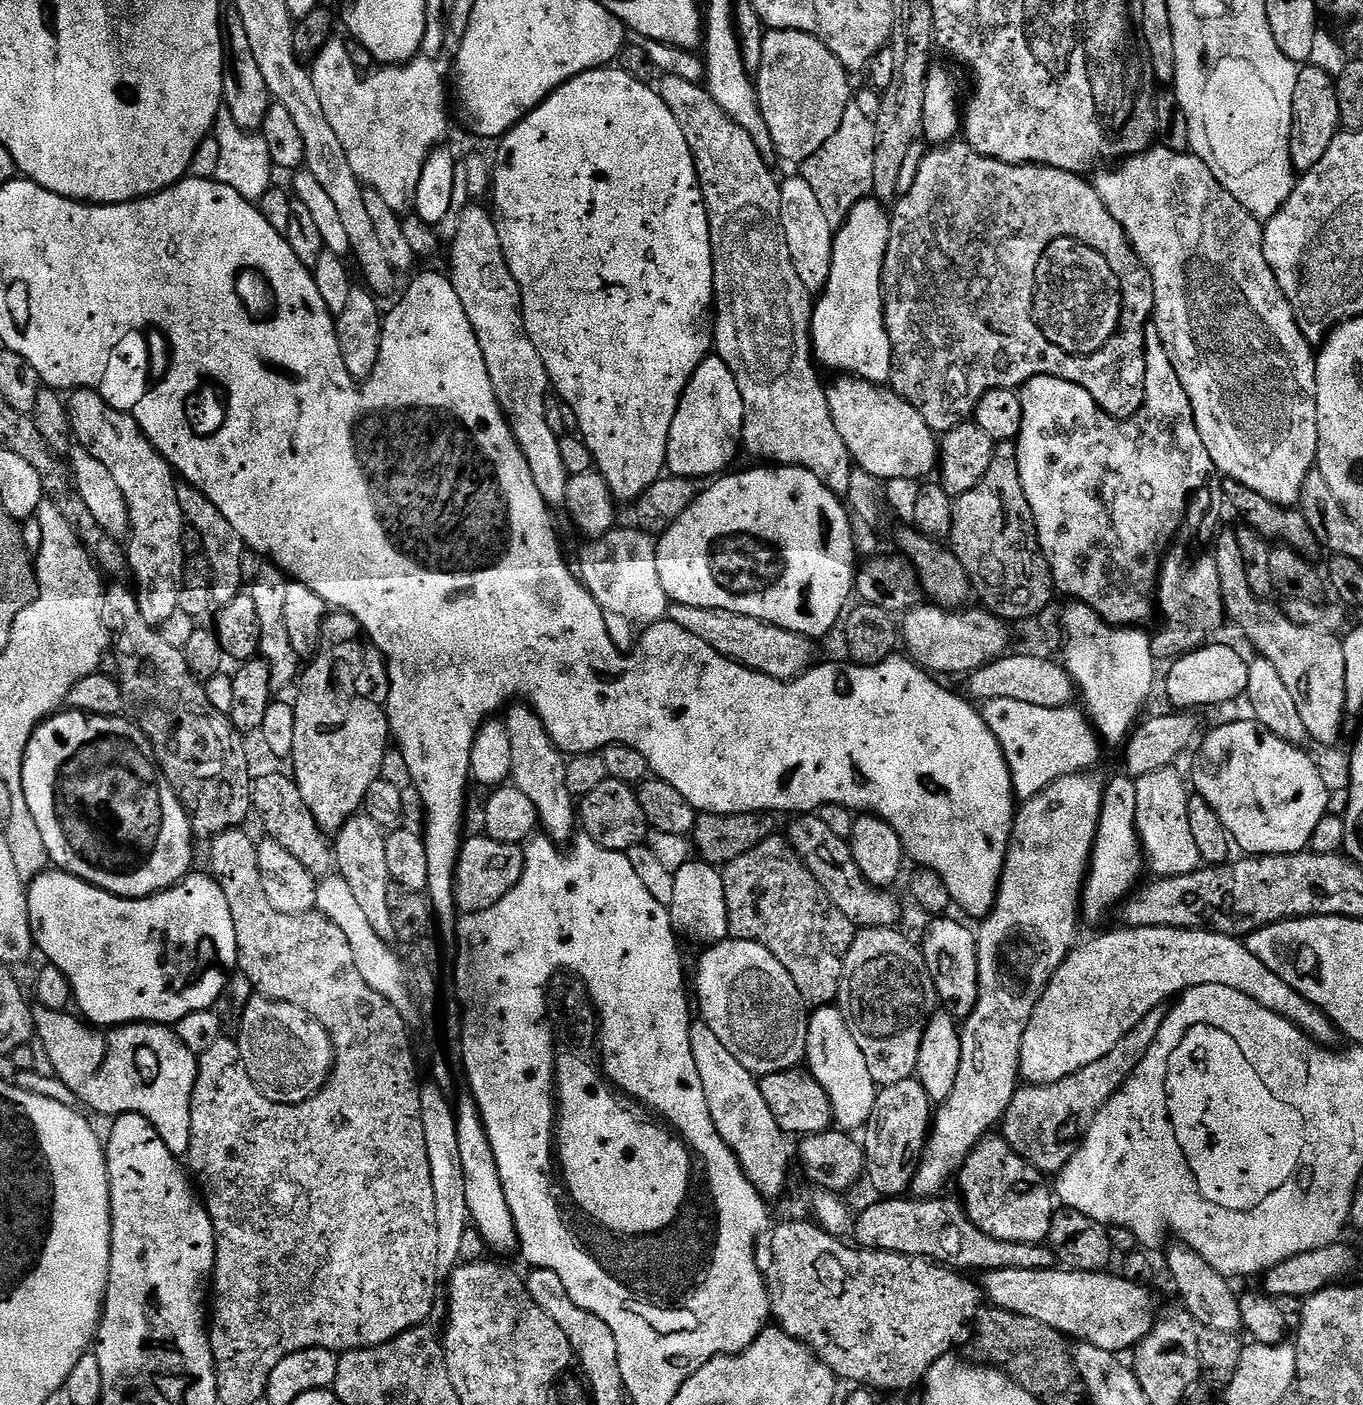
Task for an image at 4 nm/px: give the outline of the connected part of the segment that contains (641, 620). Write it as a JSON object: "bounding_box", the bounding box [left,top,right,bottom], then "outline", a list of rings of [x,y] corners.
{"bounding_box":[578,535,670,634],"outline":[[[635,535],[586,545],[580,552],[578,576],[599,606],[608,629],[633,628],[636,634],[643,634],[667,617],[670,601],[666,590],[662,590],[662,578],[658,578],[653,537]]]}

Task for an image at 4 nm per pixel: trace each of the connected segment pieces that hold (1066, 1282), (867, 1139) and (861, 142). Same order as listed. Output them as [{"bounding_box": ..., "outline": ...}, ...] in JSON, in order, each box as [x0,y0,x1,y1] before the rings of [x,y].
[{"bounding_box":[983,1270,1154,1354],"outline":[[[1000,1270],[983,1277],[983,1291],[1001,1313],[1033,1320],[1061,1337],[1069,1336],[1072,1342],[1083,1342],[1113,1354],[1135,1349],[1154,1327],[1147,1287],[1128,1284],[1123,1278],[1107,1280],[1107,1275],[1090,1272],[1060,1270],[1057,1276],[1051,1276],[1048,1272],[1028,1271]]]},{"bounding_box":[862,1078,934,1198],"outline":[[[916,1078],[895,1084],[893,1088],[881,1091],[874,1102],[872,1117],[868,1119],[863,1129],[862,1147],[864,1149],[864,1171],[866,1180],[872,1183],[872,1188],[880,1198],[900,1198],[904,1191],[913,1187],[916,1169],[926,1151],[926,1137],[934,1120],[934,1106],[926,1094],[926,1090]]]},{"bounding_box":[802,103,876,230],"outline":[[[859,103],[849,104],[842,118],[842,126],[838,126],[838,134],[818,150],[818,154],[811,156],[802,168],[802,177],[814,190],[814,198],[818,198],[818,206],[822,206],[822,214],[826,214],[826,222],[833,230],[839,229],[840,225],[848,219],[852,208],[861,200],[867,200],[873,195],[872,183],[874,182],[874,150],[876,149],[876,125],[873,117],[868,116],[864,109],[859,108]]]}]

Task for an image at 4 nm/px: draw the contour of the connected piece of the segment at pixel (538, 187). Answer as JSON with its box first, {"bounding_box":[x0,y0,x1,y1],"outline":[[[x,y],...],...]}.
{"bounding_box":[490,67,714,502],"outline":[[[616,67],[593,68],[566,82],[503,136],[499,141],[500,149],[496,152],[496,169],[493,167],[490,172],[490,200],[496,203],[494,219],[504,261],[520,291],[524,332],[528,340],[534,342],[534,350],[538,350],[546,366],[555,395],[557,392],[576,415],[576,424],[584,435],[584,444],[600,471],[597,472],[599,479],[604,481],[617,501],[635,502],[655,480],[661,479],[668,462],[668,435],[674,414],[690,378],[704,357],[709,355],[710,324],[704,319],[707,316],[709,319],[714,304],[714,270],[708,211],[698,187],[694,158],[686,142],[686,134],[682,134],[678,118],[674,118],[670,106],[655,87],[647,88],[642,81],[635,80],[630,73]]]}

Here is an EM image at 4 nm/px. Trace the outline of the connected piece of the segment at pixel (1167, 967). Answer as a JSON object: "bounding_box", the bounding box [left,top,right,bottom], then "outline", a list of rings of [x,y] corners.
{"bounding_box":[1020,928,1338,1085],"outline":[[[1127,928],[1119,931],[1100,936],[1089,944],[1081,943],[1073,947],[1048,983],[1022,1042],[1020,1075],[1029,1085],[1057,1084],[1086,1066],[1106,1058],[1106,1054],[1110,1054],[1110,1050],[1114,1050],[1114,1046],[1118,1046],[1124,1036],[1133,1032],[1147,1016],[1160,1010],[1167,1000],[1175,1001],[1188,989],[1198,986],[1217,984],[1241,992],[1266,1010],[1295,1024],[1301,1032],[1321,1046],[1331,1045],[1331,1040],[1338,1036],[1327,1016],[1313,1008],[1277,976],[1270,974],[1270,970],[1263,968],[1239,939],[1212,930],[1190,928]]]}

